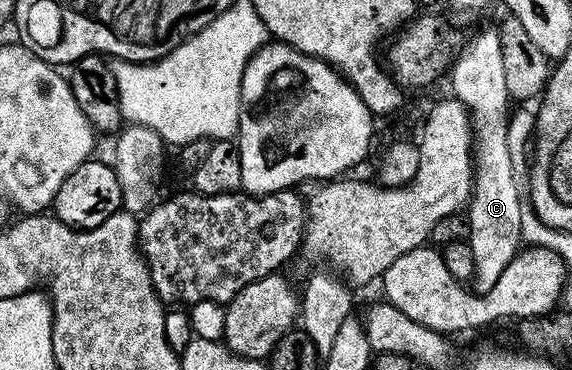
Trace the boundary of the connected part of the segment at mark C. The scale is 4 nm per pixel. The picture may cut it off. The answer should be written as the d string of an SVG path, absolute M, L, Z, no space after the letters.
M497 29L481 31L460 51L453 62L451 78L452 95L469 111L474 138L473 194L467 206L469 218L469 245L474 251L475 274L471 281L477 294L489 292L497 283L507 264L513 261L522 247L520 181L513 176L507 148L507 128L511 110L511 97L504 77L502 47Z

